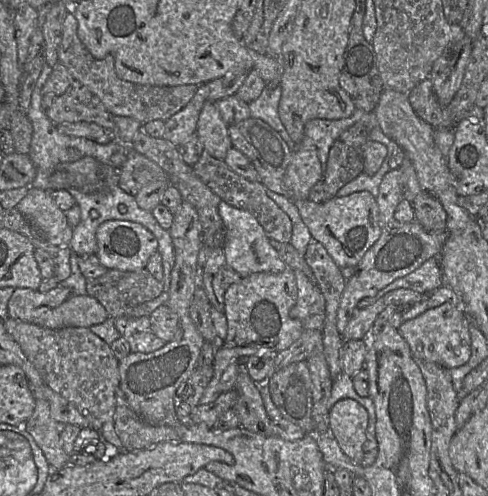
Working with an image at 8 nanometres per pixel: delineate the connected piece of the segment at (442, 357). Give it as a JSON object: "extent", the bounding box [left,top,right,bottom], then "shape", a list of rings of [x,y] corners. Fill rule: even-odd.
{"extent":[398,303,471,369],"shape":[[[444,303],[420,314],[414,319],[403,321],[398,332],[408,343],[414,358],[435,363],[447,369],[464,365],[471,355],[471,337],[467,315],[462,307]]]}

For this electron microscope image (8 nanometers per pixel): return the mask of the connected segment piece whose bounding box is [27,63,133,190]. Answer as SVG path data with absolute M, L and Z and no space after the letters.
M45 63L32 92L30 107L27 113L33 127L28 155L36 169L36 177L31 185L42 190L53 190L50 177L54 173L56 166L59 164L74 162L85 156L91 156L103 164L110 164L111 156L123 148L124 145L125 149L127 149L127 153L129 150L133 149L131 144L123 144L121 141L111 141L106 144L101 144L85 137L73 137L59 132L57 126L46 116L42 107L42 88L51 72L52 67Z

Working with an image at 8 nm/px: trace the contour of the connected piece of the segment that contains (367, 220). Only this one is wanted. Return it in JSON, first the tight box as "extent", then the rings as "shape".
{"extent":[294,191,381,269],"shape":[[[368,191],[342,197],[337,195],[320,203],[310,199],[297,200],[294,203],[312,237],[325,247],[340,269],[357,267],[365,253],[381,235],[377,200]]]}

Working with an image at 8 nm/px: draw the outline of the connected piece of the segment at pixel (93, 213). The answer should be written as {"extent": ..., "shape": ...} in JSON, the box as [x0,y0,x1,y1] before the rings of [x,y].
{"extent":[66,184,175,318],"shape":[[[118,184],[107,186],[105,189],[96,193],[84,193],[76,188],[68,188],[67,190],[77,202],[76,205],[66,211],[66,217],[70,227],[73,230],[73,236],[69,247],[71,251],[75,252],[78,256],[89,256],[92,254],[97,255],[96,231],[102,223],[109,220],[126,220],[140,223],[156,237],[158,241],[157,250],[162,257],[162,264],[164,269],[162,280],[164,287],[163,292],[155,299],[138,305],[134,309],[130,310],[130,313],[126,313],[124,315],[134,318],[142,316],[149,317],[156,308],[166,304],[169,298],[168,292],[171,281],[171,272],[175,262],[173,241],[169,230],[163,229],[153,216],[152,212],[141,209],[136,202],[136,198],[122,190]]]}

